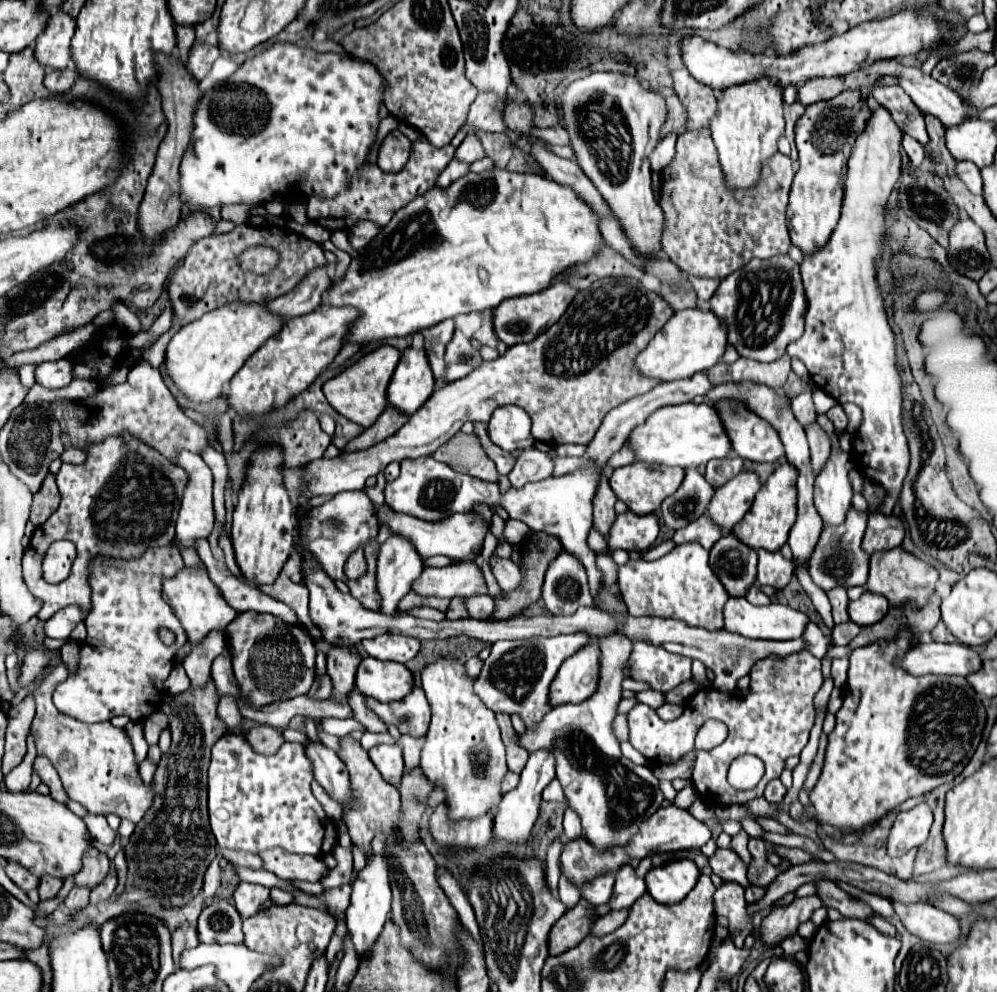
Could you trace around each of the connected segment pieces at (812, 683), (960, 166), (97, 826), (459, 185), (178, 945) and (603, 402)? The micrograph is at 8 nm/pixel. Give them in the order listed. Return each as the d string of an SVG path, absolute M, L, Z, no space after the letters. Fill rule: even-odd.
M801 650L781 660L773 662L773 657L767 657L754 664L750 671L750 692L747 696L731 696L721 694L715 688L699 690L687 704L685 712L671 722L665 722L657 716L657 712L645 704L637 704L627 712L629 724L629 742L635 750L639 750L647 760L657 760L661 764L679 762L685 754L695 752L695 766L691 782L699 792L699 798L709 806L729 806L729 804L745 804L753 798L763 796L767 782L779 778L789 756L799 756L805 744L809 742L809 732L815 724L815 708L813 696L819 692L823 684L821 676L821 660ZM705 720L721 720L729 728L727 740L705 752L695 750L697 730ZM743 754L753 754L763 760L765 774L761 782L753 790L735 790L727 782L729 764Z
M959 160L955 162L955 170L957 178L963 180L963 184L969 188L969 192L973 194L981 194L981 174L979 174L979 168L969 162L969 160Z
M87 814L83 822L85 822L87 828L91 830L91 838L93 838L93 840L97 840L97 842L101 842L101 844L105 844L105 846L111 846L111 844L115 842L117 832L109 828L109 824L107 824L107 820L105 820L103 816Z
M497 168L479 172L479 174L469 172L469 174L461 176L459 180L455 180L453 184L449 184L447 188L431 188L427 194L417 196L407 206L397 210L395 216L391 218L391 222L381 228L381 232L369 242L369 246L365 246L365 250L361 250L359 256L355 256L351 260L345 276L341 280L333 280L331 286L323 292L323 306L337 306L337 308L353 306L359 312L359 316L349 326L349 332L343 338L343 346L349 342L365 346L365 344L387 340L393 336L409 336L409 334L421 332L425 328L435 326L437 322L453 318L457 314L495 308L507 298L539 292L539 290L547 288L561 270L565 270L573 264L581 264L581 262L591 260L599 248L601 248L601 234L597 230L597 216L591 214L589 206L585 206L585 202L581 202L577 198L577 194L573 194L573 190L569 190L567 186L561 186L561 184L553 182L549 176L539 176L539 174L517 174L517 172L497 170Z
M183 924L181 928L177 928L177 930L173 932L173 960L175 960L175 964L179 966L179 960L181 960L183 950L191 950L191 948L195 948L197 944L199 944L199 940L197 940L197 930L195 930L195 926Z
M603 278L601 284L593 284L587 290L581 290L569 310L553 324L553 328L545 330L539 338L529 344L515 344L505 354L501 354L493 362L483 362L473 374L445 384L441 390L435 390L429 400L409 418L409 422L389 436L387 440L359 452L341 452L335 458L319 458L311 460L299 468L283 470L283 486L297 504L305 504L317 496L335 496L347 490L363 490L365 480L369 476L377 476L389 462L401 462L405 458L431 456L439 446L443 446L453 434L461 430L467 420L473 422L489 422L491 414L503 404L517 404L525 408L533 420L531 434L537 442L545 442L551 446L559 444L587 444L589 438L601 426L605 414L619 404L627 402L633 396L649 392L659 382L649 382L649 378L641 378L641 374L633 372L633 358L647 346L647 342L661 330L667 318L673 316L669 304L655 292L647 290L635 278Z

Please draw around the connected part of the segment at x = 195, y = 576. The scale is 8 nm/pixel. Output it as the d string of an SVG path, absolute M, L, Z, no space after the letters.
M205 566L199 570L185 568L185 570L181 570L181 574L177 578L165 580L163 598L165 598L165 602L169 602L175 616L179 618L191 648L197 648L211 634L211 630L219 630L221 634L225 634L229 622L237 616L237 612L223 600L223 596L215 588L215 584L209 580Z

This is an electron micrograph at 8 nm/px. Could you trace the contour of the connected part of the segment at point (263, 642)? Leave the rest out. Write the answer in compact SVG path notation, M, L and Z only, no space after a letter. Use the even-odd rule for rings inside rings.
M241 612L229 626L229 648L237 684L245 690L245 698L257 702L257 706L307 694L313 684L315 644L301 624L291 624L265 612Z

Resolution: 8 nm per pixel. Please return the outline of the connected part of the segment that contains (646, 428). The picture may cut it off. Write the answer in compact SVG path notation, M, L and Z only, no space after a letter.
M685 402L677 406L663 406L655 410L643 424L635 426L627 438L635 454L635 462L643 462L647 466L701 466L711 458L725 458L731 452L731 442L717 418L717 412L709 404Z

